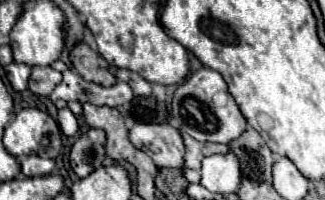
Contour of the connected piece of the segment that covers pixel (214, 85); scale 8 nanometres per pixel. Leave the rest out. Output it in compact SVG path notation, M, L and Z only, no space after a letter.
M201 67L195 73L191 73L175 91L173 95L173 103L171 103L171 125L179 127L183 133L191 135L197 141L213 141L213 143L229 143L233 139L237 139L245 129L247 129L247 121L241 115L235 99L223 99L221 107L215 103L215 95L217 93L227 93L227 83L223 81L223 77L209 69L209 67Z

